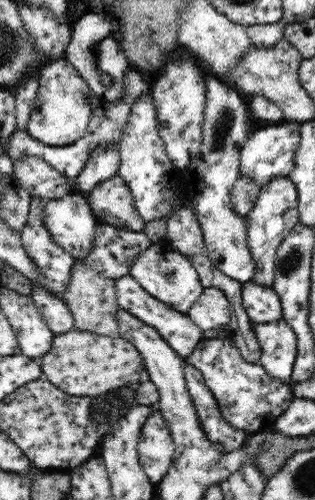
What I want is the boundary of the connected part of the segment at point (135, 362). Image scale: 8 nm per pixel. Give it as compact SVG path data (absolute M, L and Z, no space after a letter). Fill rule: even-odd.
M76 327L68 333L54 333L52 347L39 358L39 363L43 379L78 397L93 398L118 387L134 386L148 380L144 358L128 340L120 335L115 338Z

